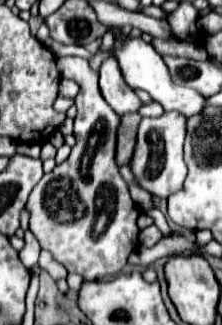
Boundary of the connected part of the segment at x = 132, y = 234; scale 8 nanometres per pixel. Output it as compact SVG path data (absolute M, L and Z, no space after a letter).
M58 57L56 67L64 79L72 79L80 85L80 93L74 101L78 113L74 119L74 137L76 145L72 147L70 157L56 165L52 173L46 173L28 199L30 209L30 231L36 235L42 249L50 251L52 257L66 267L68 273L78 273L86 281L112 277L122 271L128 263L128 257L134 249L138 249L138 227L136 219L140 209L132 201L124 179L118 173L118 165L114 163L114 143L116 143L116 127L120 117L112 111L112 107L104 101L98 89L98 71L94 71L86 59L82 57Z

